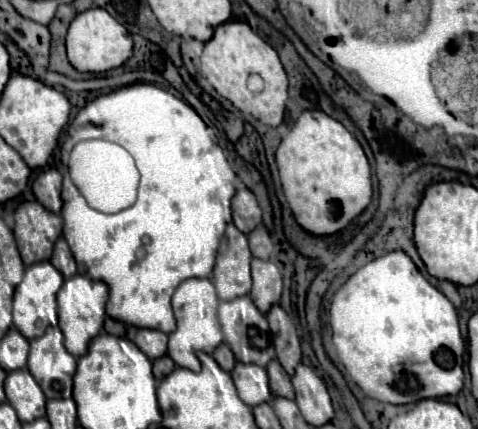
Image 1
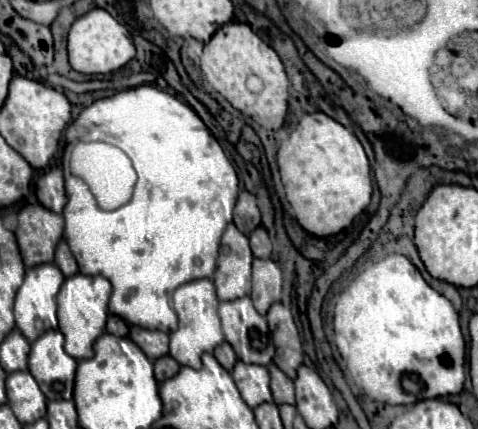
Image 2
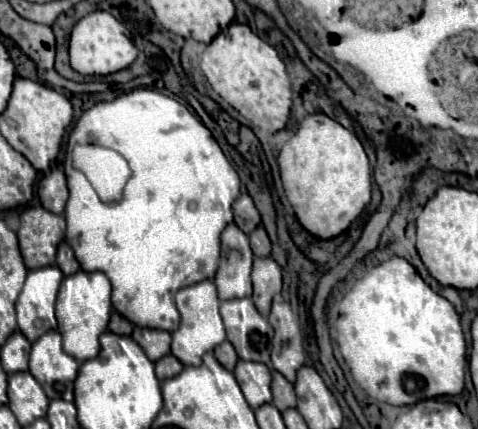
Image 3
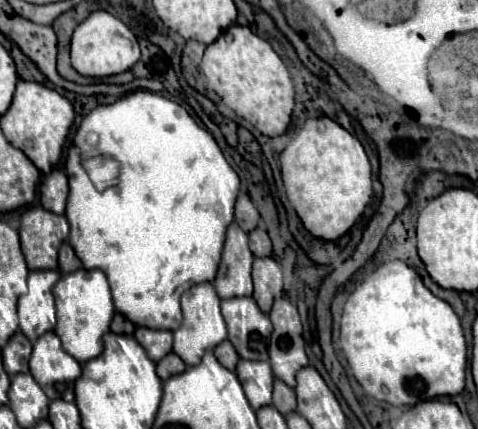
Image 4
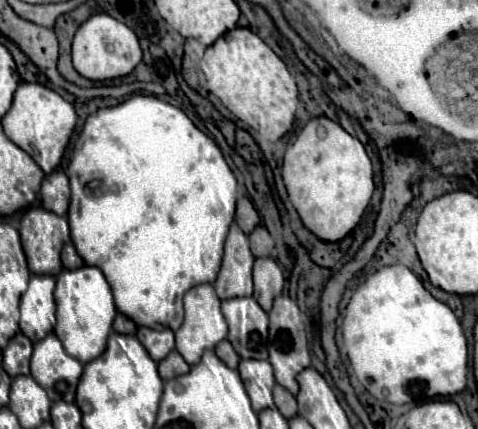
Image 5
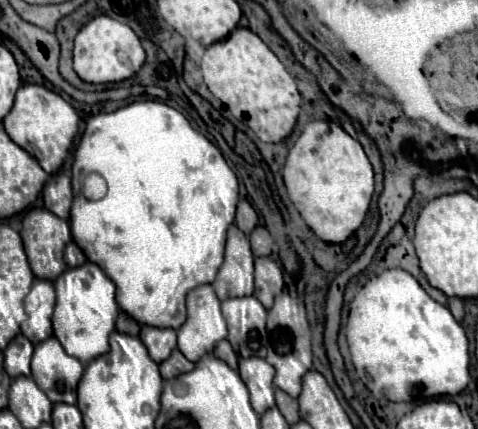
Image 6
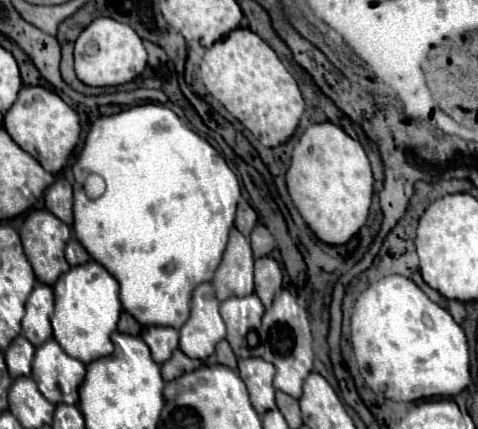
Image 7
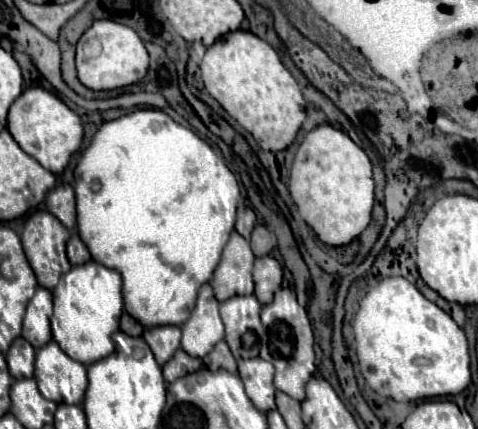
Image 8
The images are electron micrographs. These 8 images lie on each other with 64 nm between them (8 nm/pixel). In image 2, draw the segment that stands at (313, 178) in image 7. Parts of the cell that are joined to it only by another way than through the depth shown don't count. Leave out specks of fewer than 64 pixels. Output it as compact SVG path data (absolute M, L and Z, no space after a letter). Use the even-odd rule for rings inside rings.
M324 112L304 114L296 130L278 150L282 184L294 216L314 236L334 236L348 228L370 204L371 166L358 138Z

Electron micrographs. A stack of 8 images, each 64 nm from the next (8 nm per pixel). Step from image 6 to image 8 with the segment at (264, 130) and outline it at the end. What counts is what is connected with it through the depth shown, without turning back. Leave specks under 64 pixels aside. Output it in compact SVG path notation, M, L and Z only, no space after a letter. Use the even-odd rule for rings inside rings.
M240 24L236 32L216 40L216 44L206 50L200 70L210 96L254 136L260 148L286 150L294 142L306 118L306 100L298 82L284 68L280 56L270 44L243 30Z

